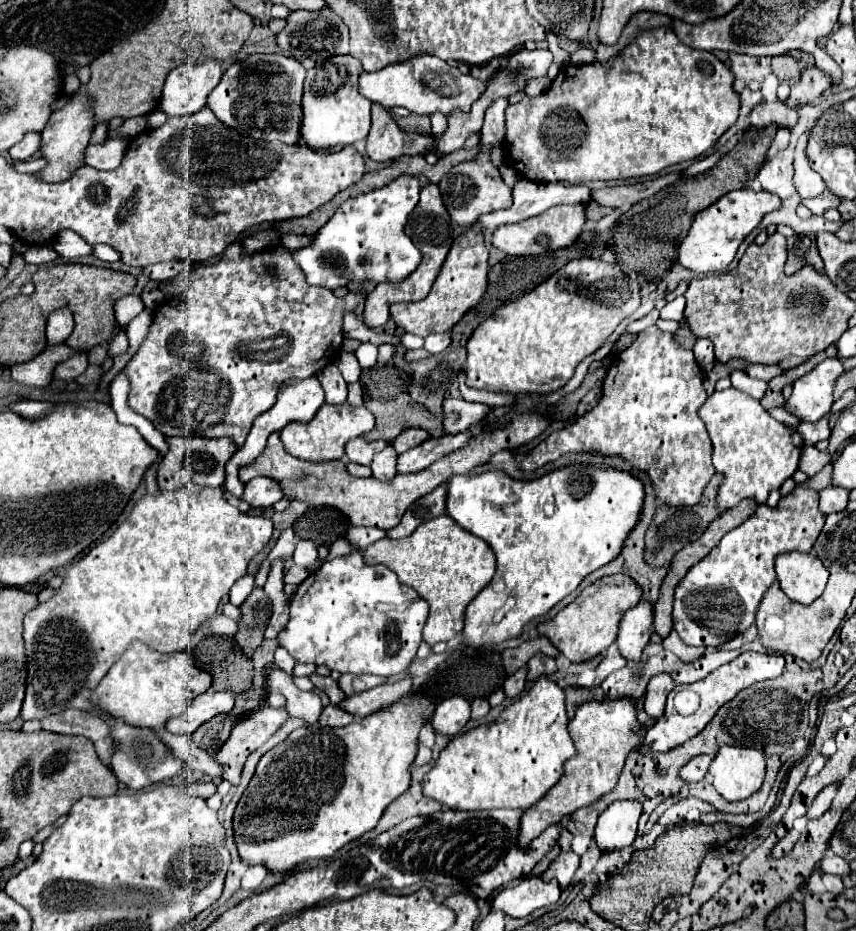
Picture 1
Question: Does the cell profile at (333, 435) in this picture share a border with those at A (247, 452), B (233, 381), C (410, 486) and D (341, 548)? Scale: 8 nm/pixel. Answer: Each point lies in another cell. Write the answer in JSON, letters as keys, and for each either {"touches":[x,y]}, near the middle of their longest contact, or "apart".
{"A":{"touches":[304,421]},"B":"apart","C":{"touches":[301,458]},"D":"apart"}

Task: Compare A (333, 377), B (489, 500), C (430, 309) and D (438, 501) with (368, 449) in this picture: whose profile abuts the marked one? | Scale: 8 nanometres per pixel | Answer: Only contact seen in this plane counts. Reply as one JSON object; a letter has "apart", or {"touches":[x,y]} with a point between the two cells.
{"A":"apart","B":"apart","C":"apart","D":"apart"}

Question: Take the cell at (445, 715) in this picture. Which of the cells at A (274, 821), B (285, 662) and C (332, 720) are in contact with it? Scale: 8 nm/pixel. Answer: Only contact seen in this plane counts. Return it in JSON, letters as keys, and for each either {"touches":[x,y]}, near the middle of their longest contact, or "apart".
{"A":{"touches":[432,712]},"B":"apart","C":"apart"}

